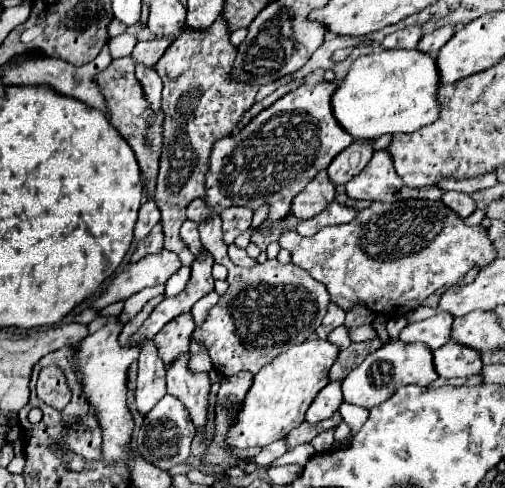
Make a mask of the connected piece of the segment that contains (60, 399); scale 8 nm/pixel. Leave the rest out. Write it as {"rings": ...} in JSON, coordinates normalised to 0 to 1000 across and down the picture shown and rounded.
{"rings":[[[111,748],[83,754],[83,762],[75,770],[71,803],[87,828],[95,828],[111,840],[123,840],[139,824],[139,811],[143,811],[131,791],[131,775],[127,775],[123,758]]]}

